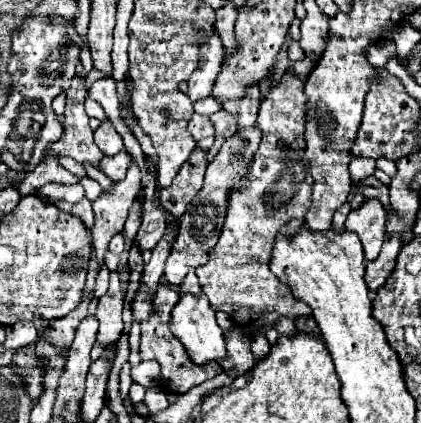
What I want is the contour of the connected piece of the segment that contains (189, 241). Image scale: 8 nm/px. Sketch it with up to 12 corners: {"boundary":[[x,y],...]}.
{"boundary":[[259,84],[227,100],[239,130],[207,166],[179,218],[165,278],[181,286],[209,260],[229,194],[241,190],[261,130]]}

